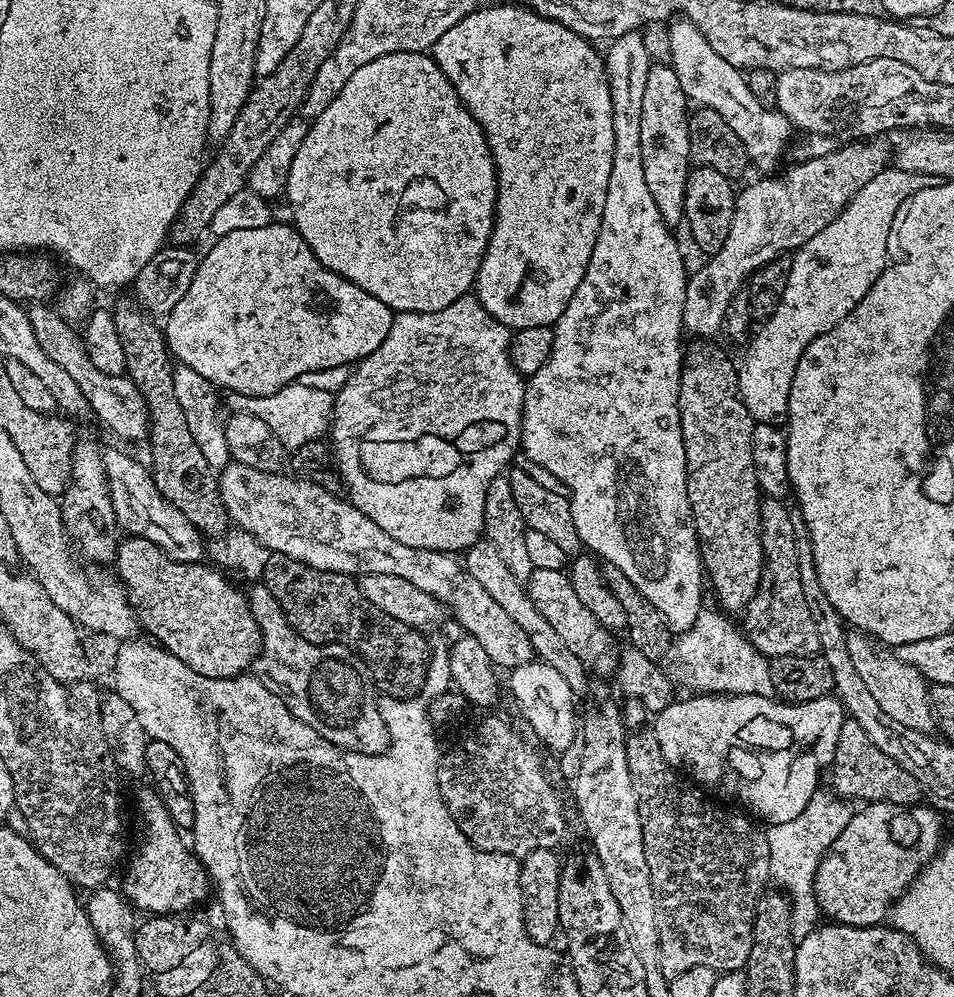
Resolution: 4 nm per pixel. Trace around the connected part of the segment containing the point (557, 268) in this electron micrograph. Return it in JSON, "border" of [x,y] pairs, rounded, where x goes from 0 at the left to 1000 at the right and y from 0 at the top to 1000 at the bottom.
{"border":[[[521,2],[517,8],[503,8],[497,14],[484,18],[480,26],[472,26],[463,38],[451,50],[457,65],[472,78],[472,86],[480,94],[480,98],[497,114],[501,126],[505,126],[509,142],[516,151],[516,161],[520,168],[520,217],[516,220],[514,243],[507,252],[503,270],[499,276],[497,296],[509,307],[522,323],[526,323],[535,331],[562,328],[565,325],[582,326],[583,321],[593,311],[593,303],[602,299],[602,291],[606,291],[606,283],[614,275],[614,267],[618,263],[618,255],[623,255],[623,247],[627,239],[627,231],[631,223],[631,211],[635,207],[635,187],[639,183],[639,166],[644,162],[644,118],[642,117],[642,99],[637,85],[637,69],[632,55],[625,53],[626,45],[622,41],[602,34],[602,30],[593,30],[580,20],[568,18],[555,8],[545,8],[539,2]]]}

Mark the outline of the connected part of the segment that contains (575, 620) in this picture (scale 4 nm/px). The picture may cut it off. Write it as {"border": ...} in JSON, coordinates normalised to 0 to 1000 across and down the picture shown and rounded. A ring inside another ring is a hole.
{"border":[[[560,570],[551,589],[553,599],[564,608],[568,620],[572,620],[572,624],[577,624],[577,628],[585,632],[585,637],[593,643],[593,648],[597,648],[597,652],[602,652],[602,656],[606,656],[612,669],[624,677],[626,674],[629,678],[640,679],[648,669],[648,650],[642,647],[643,635],[633,630],[631,624],[627,624],[627,620],[623,620],[623,616],[614,612],[614,608],[610,608],[606,596],[602,596],[602,588],[594,573]]]}

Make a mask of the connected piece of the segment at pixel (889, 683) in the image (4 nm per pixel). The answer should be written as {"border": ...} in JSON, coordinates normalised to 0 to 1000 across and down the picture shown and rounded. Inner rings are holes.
{"border":[[[900,632],[890,633],[887,645],[896,671],[899,672],[909,691],[913,693],[913,697],[917,699],[917,703],[925,708],[925,712],[937,720],[938,724],[945,724],[947,728],[976,735],[979,730],[979,719],[977,704],[973,701],[975,686],[965,674],[958,672],[958,668],[945,664],[938,656],[931,655],[930,658],[929,655],[921,654],[927,652],[920,649],[919,643]]]}

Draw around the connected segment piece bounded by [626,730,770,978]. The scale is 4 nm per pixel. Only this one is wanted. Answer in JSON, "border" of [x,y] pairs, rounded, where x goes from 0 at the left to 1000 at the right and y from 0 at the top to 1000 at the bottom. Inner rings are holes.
{"border":[[[687,733],[667,734],[664,738],[661,735],[657,739],[656,764],[665,784],[665,796],[669,796],[677,869],[681,869],[681,885],[688,898],[693,973],[701,981],[715,977],[715,973],[723,973],[723,969],[744,969],[753,977],[777,974],[783,968],[788,952],[792,906],[807,887],[807,849],[802,831],[791,830],[783,817],[775,818],[741,802],[746,800],[733,789],[716,786],[714,775],[698,764]]]}

